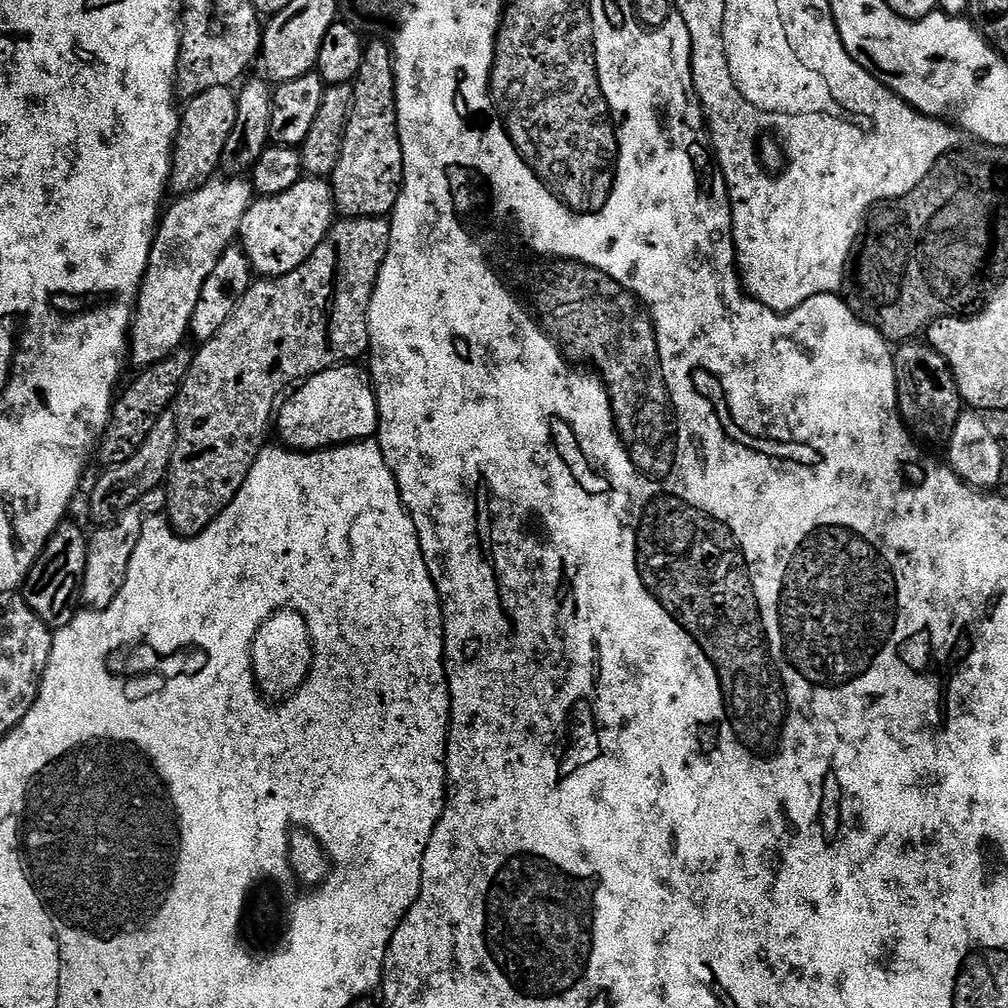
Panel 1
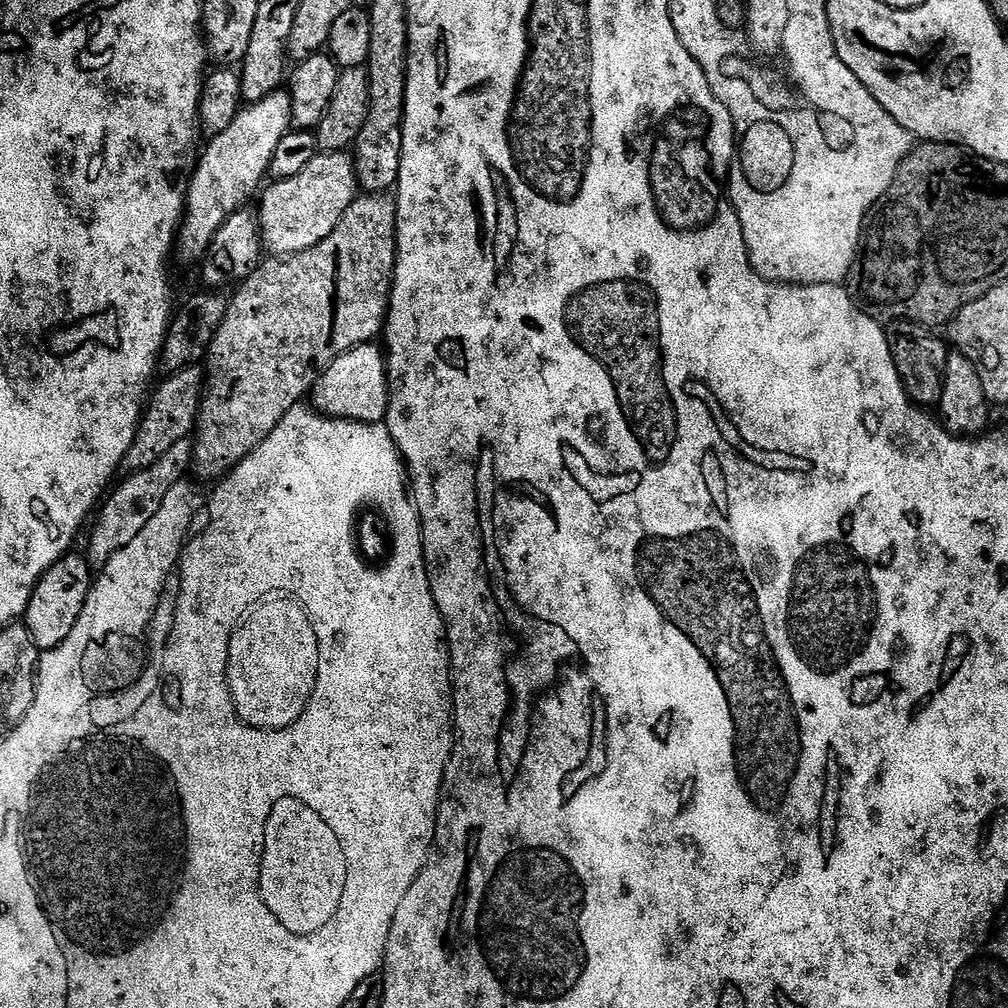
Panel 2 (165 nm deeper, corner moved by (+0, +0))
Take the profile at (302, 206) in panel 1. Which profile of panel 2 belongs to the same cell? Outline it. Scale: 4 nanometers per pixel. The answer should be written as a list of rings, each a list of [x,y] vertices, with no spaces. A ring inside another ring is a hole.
[[[347,151],[317,154],[300,174],[269,183],[263,192],[258,211],[262,244],[272,244],[276,258],[295,256],[325,240],[356,199],[358,181],[353,157]]]

